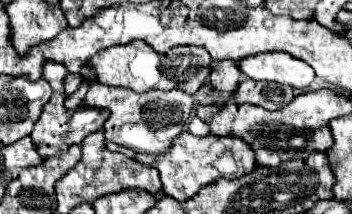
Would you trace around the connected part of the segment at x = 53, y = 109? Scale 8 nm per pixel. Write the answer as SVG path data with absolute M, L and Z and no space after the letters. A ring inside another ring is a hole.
M46 63L44 71L42 71L42 77L50 83L52 87L52 97L50 101L46 103L46 107L42 109L42 115L38 119L38 123L34 125L34 131L32 131L32 141L36 145L36 151L48 159L48 157L54 157L54 155L60 155L64 153L70 145L80 145L82 139L94 131L100 131L108 119L108 111L102 111L102 109L96 109L96 107L82 107L82 109L66 109L64 107L64 79L66 79L68 71L66 67L62 67L60 63Z

